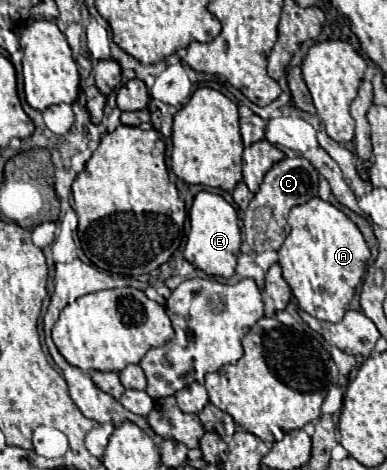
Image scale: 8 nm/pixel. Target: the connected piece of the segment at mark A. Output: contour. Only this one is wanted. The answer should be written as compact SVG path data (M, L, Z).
M320 197L294 207L288 215L288 225L292 231L278 251L284 279L298 299L300 309L316 319L338 323L344 317L356 287L363 280L370 258L368 243L356 223Z

